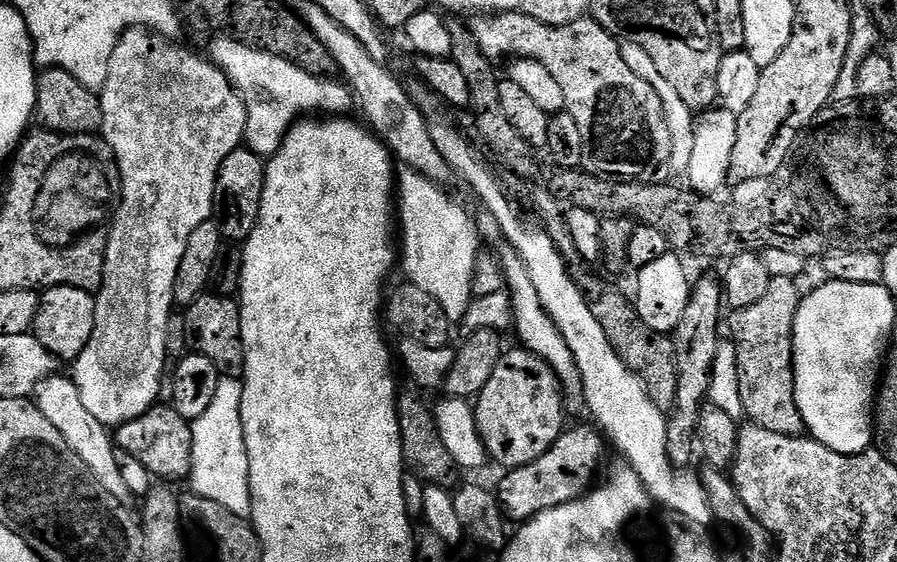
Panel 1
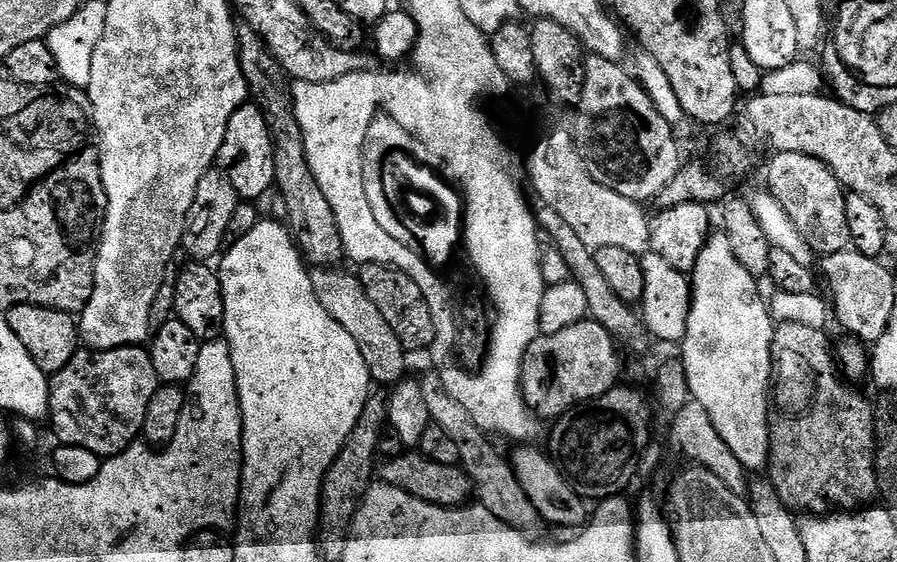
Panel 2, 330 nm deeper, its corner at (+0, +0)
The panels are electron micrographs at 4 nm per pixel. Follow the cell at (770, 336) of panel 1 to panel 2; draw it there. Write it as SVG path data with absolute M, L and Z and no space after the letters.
M800 322L777 323L772 333L772 382L770 385L770 404L768 410L768 466L767 475L778 490L778 498L787 508L800 514L828 514L833 510L856 510L868 506L877 499L878 485L876 482L876 413L873 401L868 401L860 392L855 392L842 379L837 357L834 355L834 344L828 341L829 333L823 328L802 326Z

